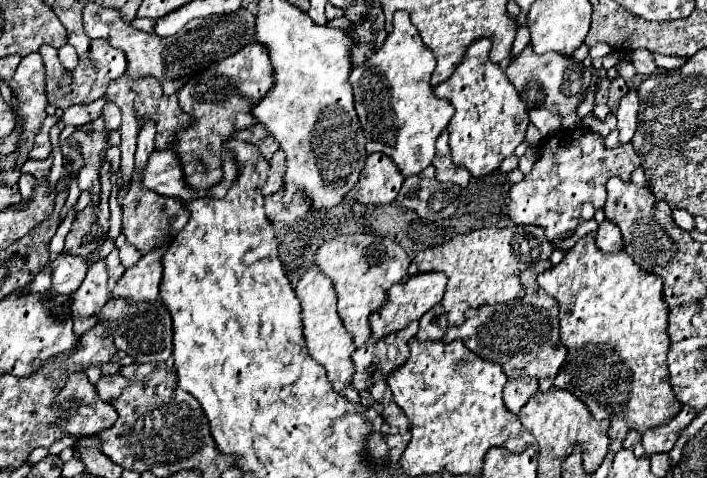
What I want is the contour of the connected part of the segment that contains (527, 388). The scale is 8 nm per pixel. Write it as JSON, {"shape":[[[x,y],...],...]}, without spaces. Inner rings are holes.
{"shape":[[[520,377],[520,379],[510,379],[506,389],[504,389],[504,401],[506,407],[512,413],[520,413],[522,405],[538,391],[538,379],[534,377]]]}

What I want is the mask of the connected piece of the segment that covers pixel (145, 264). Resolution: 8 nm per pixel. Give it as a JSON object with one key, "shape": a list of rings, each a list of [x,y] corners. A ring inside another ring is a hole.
{"shape":[[[170,243],[144,255],[134,267],[126,269],[122,279],[114,287],[114,297],[126,297],[132,301],[156,301],[162,281],[162,255]]]}

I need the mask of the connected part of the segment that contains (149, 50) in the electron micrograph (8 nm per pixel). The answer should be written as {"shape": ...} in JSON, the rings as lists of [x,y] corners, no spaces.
{"shape":[[[86,5],[84,9],[84,29],[88,37],[102,37],[106,39],[110,45],[122,49],[128,57],[128,71],[124,77],[120,77],[118,81],[112,81],[106,89],[106,101],[112,101],[114,105],[118,105],[118,109],[122,111],[122,125],[120,125],[120,133],[122,133],[122,181],[124,185],[128,185],[132,179],[132,171],[134,171],[134,151],[136,151],[136,135],[138,135],[138,121],[134,117],[134,91],[130,89],[130,85],[138,79],[138,77],[156,77],[160,79],[164,93],[166,95],[174,95],[180,87],[186,85],[186,81],[206,69],[208,65],[222,61],[234,53],[238,53],[244,45],[252,43],[256,39],[256,23],[254,23],[254,15],[240,7],[236,13],[228,13],[228,15],[214,15],[214,17],[206,17],[206,19],[192,19],[188,25],[184,25],[184,29],[174,35],[174,37],[158,37],[154,33],[144,33],[134,29],[132,25],[126,25],[122,21],[122,15],[114,9],[106,9],[100,5]]]}

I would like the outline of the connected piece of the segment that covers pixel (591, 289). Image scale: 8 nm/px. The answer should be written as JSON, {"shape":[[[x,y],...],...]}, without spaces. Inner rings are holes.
{"shape":[[[586,235],[566,251],[558,265],[538,275],[538,285],[558,301],[560,337],[568,349],[554,387],[576,395],[594,419],[608,419],[608,437],[612,441],[624,441],[628,431],[646,433],[648,429],[666,425],[680,413],[682,405],[678,403],[668,379],[668,305],[662,299],[662,279],[658,275],[640,269],[624,249],[614,255],[602,253],[596,247],[594,237]]]}

